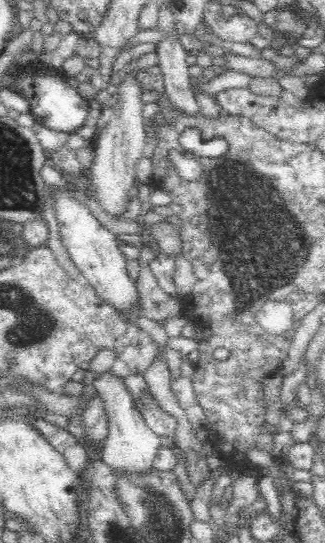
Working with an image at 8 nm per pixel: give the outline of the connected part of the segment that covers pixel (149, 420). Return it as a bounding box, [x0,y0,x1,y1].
[135,390,177,438]

